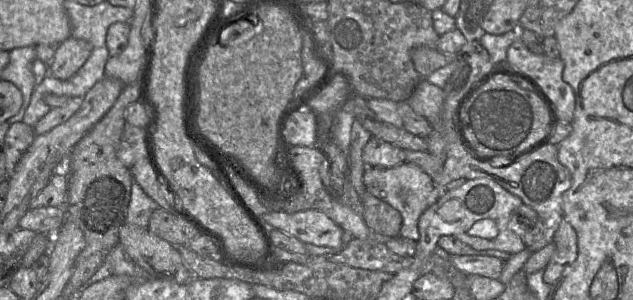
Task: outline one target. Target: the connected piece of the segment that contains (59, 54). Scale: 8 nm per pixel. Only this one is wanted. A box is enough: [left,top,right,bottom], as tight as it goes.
[49,36,91,80]

